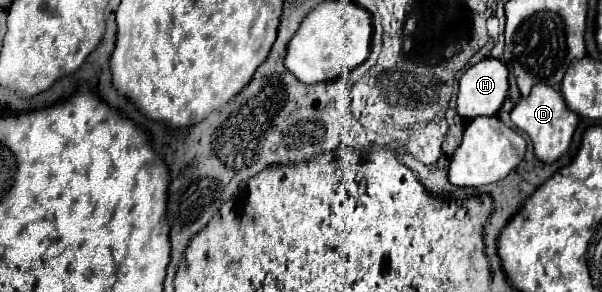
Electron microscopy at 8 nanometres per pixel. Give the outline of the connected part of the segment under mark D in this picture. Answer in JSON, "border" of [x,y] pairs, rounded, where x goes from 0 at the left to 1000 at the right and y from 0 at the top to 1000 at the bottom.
{"border":[[[905,288],[885,295],[879,336],[865,336],[859,349],[859,363],[849,377],[849,411],[862,445],[869,445],[882,473],[892,548],[899,548],[905,562],[925,555],[942,521],[952,452],[962,418],[958,390],[942,377],[939,342],[932,336],[932,315],[922,308],[919,295],[905,295]]]}

